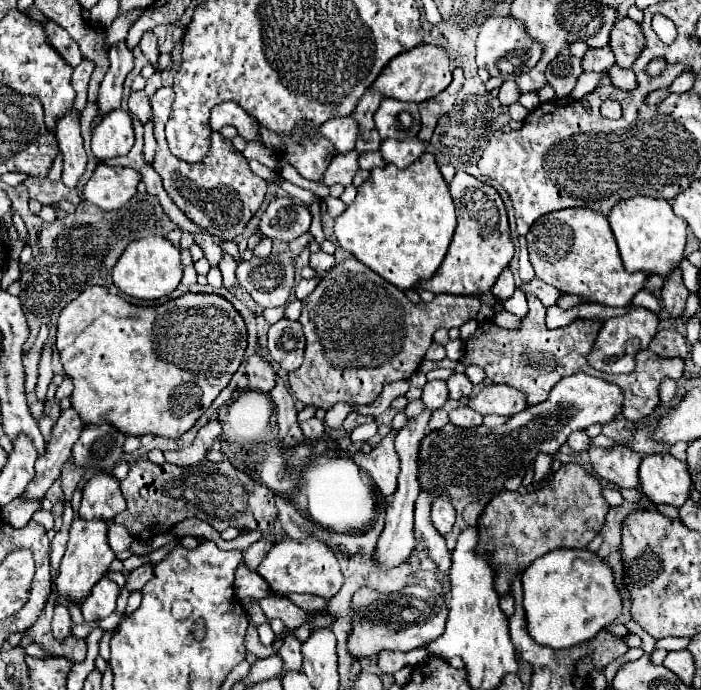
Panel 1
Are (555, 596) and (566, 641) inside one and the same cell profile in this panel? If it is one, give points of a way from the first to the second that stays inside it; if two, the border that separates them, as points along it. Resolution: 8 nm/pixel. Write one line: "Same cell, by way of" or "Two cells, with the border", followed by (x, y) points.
Same cell, by way of (559, 619)

